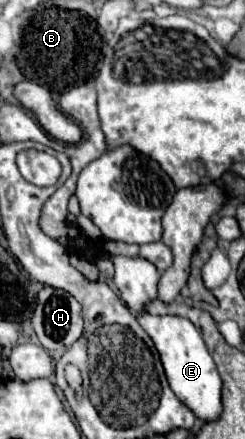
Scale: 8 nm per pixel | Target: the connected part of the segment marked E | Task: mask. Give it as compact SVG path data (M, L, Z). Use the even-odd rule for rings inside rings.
M137 316L137 322L155 342L169 386L175 392L175 396L183 404L187 404L197 418L205 422L217 420L217 416L221 414L221 378L195 326L181 316Z

